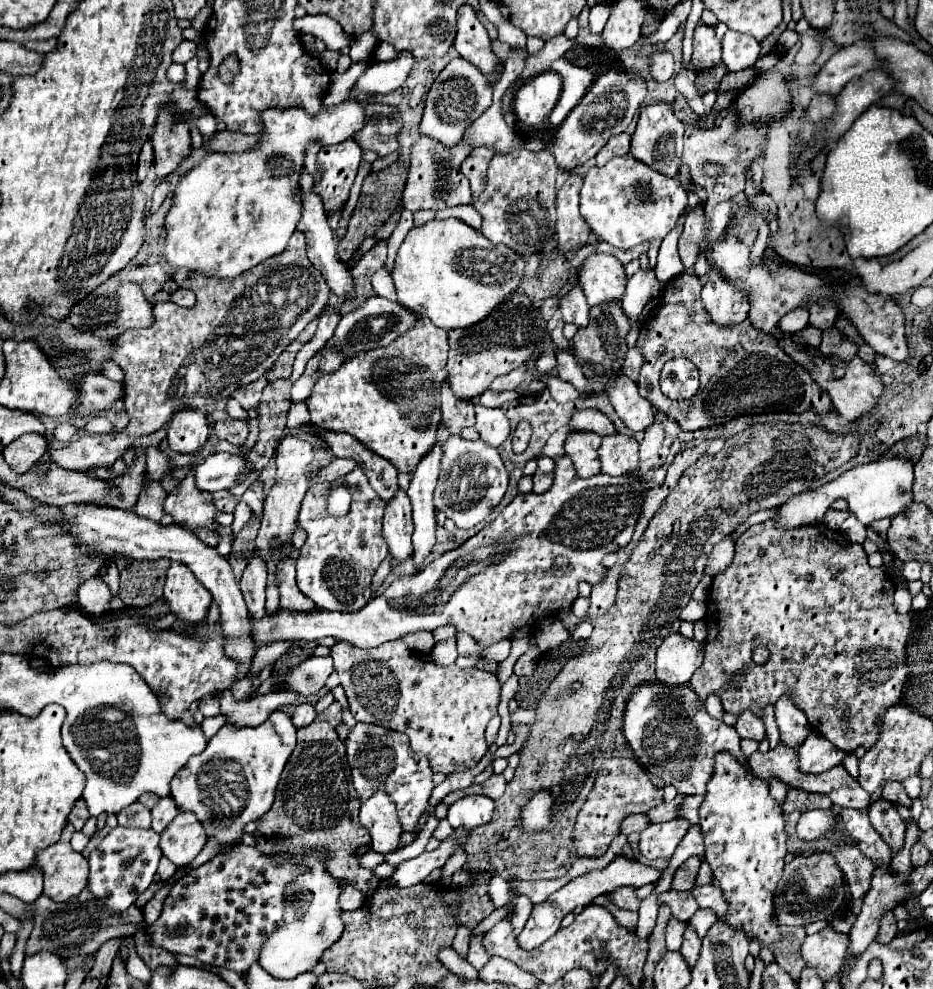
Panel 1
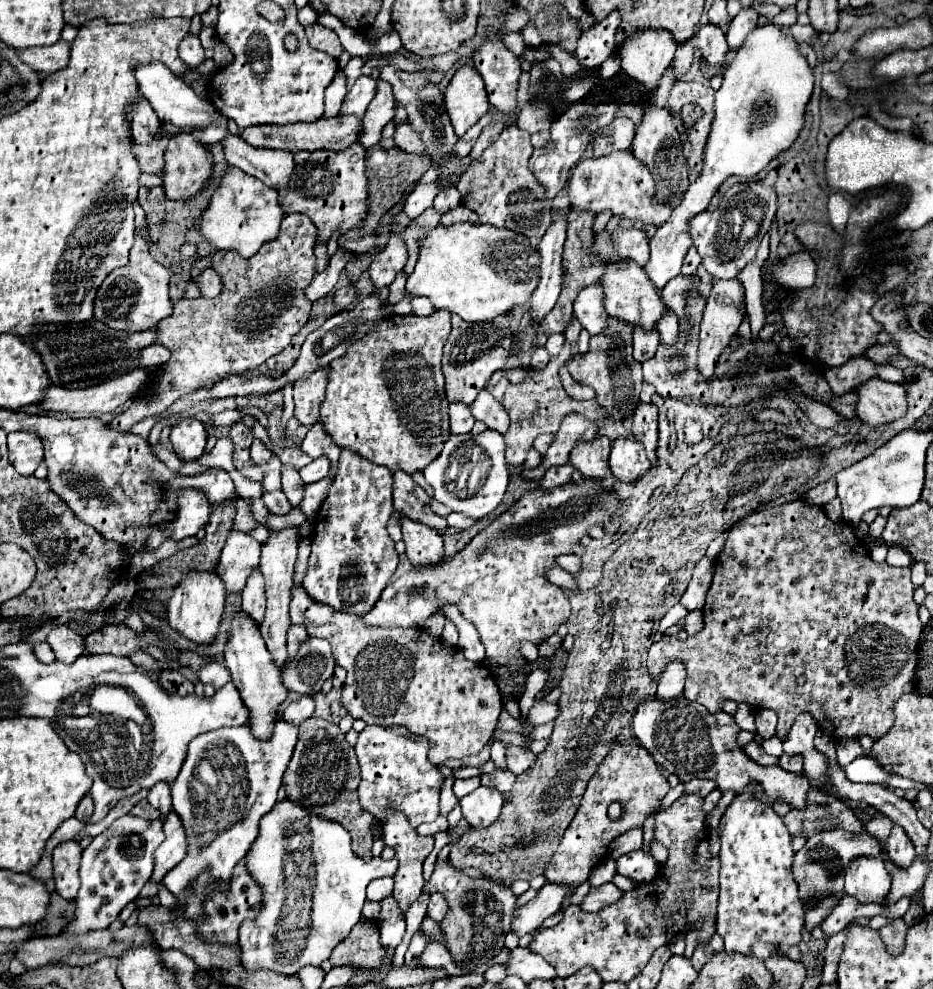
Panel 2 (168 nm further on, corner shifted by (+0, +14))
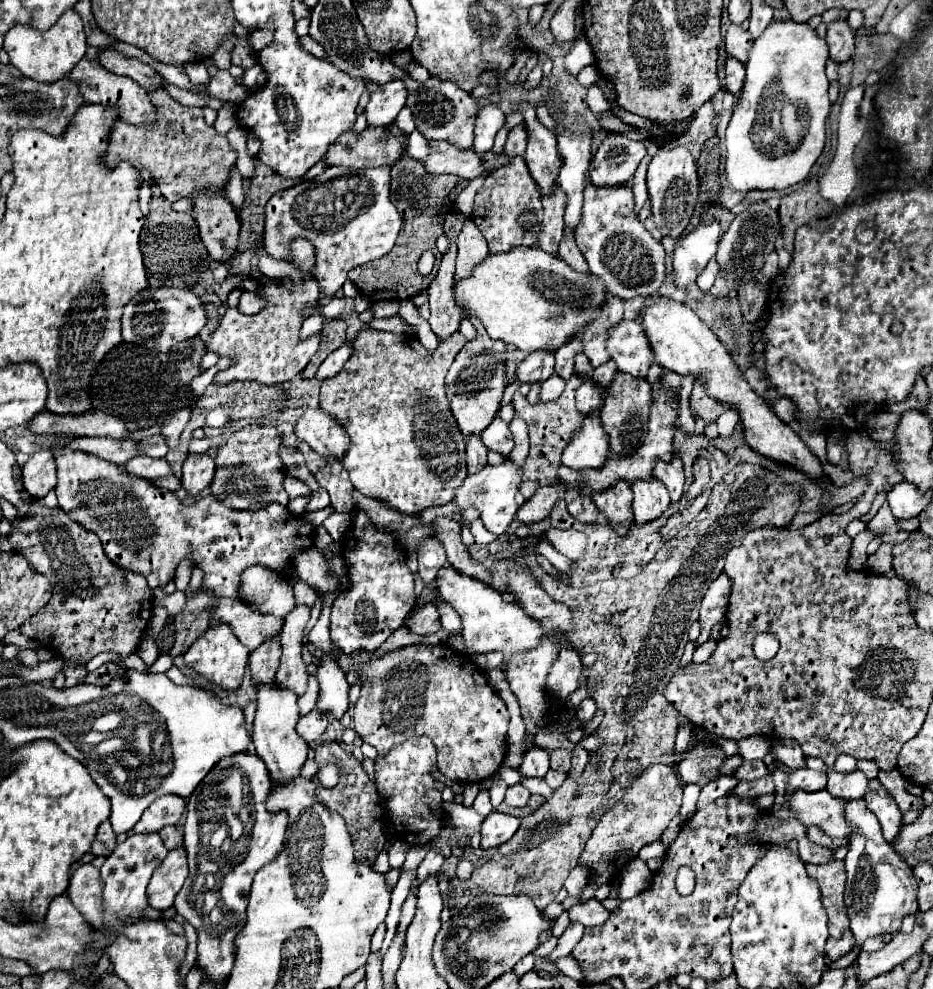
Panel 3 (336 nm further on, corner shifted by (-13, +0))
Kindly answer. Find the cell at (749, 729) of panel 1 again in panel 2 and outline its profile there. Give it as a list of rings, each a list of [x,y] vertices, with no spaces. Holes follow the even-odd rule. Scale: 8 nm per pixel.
[[[760,709],[756,713],[756,733],[762,739],[768,739],[776,733],[774,729],[776,729],[776,713],[770,709]]]

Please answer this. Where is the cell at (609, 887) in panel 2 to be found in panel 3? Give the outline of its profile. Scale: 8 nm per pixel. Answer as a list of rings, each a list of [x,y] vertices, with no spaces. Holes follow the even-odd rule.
[[[587,899],[585,903],[577,903],[569,909],[569,919],[573,923],[581,923],[585,927],[595,927],[595,925],[603,925],[609,917],[609,911],[595,899]]]

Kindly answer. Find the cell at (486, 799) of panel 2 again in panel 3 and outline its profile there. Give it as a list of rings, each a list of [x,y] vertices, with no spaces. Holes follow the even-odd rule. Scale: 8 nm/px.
[[[495,811],[489,813],[485,817],[485,823],[481,825],[481,847],[491,849],[491,847],[503,845],[505,841],[509,841],[515,835],[519,825],[521,825],[519,817],[495,813]]]

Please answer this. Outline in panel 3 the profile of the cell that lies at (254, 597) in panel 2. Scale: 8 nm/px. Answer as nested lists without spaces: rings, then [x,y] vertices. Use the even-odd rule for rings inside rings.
[[[277,641],[263,643],[251,653],[249,659],[249,669],[251,669],[251,679],[253,685],[273,685],[275,683],[275,673],[279,667],[281,659],[281,645]]]

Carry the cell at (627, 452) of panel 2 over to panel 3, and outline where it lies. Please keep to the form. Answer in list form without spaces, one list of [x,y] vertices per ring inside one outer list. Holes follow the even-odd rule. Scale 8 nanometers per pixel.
[[[649,479],[647,483],[635,483],[635,487],[631,489],[635,495],[633,511],[637,525],[645,525],[659,519],[671,503],[667,489],[663,487],[663,483],[657,483],[657,479]]]

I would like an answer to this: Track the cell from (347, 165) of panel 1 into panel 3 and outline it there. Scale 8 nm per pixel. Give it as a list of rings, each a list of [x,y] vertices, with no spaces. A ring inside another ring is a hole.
[[[327,167],[315,179],[303,181],[291,189],[285,189],[273,195],[265,207],[265,239],[263,239],[265,251],[273,259],[289,261],[293,239],[301,237],[301,239],[311,241],[311,245],[315,247],[315,265],[311,269],[311,275],[319,283],[321,297],[335,297],[347,279],[345,275],[353,267],[385,257],[395,245],[397,233],[401,229],[401,217],[389,199],[389,183],[391,183],[389,167],[377,167],[377,169]]]

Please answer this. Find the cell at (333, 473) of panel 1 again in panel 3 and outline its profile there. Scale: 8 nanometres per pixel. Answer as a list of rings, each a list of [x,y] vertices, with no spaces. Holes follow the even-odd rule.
[[[317,489],[315,493],[311,493],[311,499],[309,499],[307,507],[305,507],[305,513],[325,509],[327,505],[329,505],[329,493],[325,489]]]

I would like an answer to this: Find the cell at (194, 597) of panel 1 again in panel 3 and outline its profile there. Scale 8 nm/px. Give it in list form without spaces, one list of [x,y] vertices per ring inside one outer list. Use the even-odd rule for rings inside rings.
[[[219,625],[215,629],[207,629],[203,633],[203,637],[199,637],[191,649],[183,655],[183,663],[193,669],[197,675],[205,677],[207,681],[227,689],[227,691],[235,691],[239,689],[241,681],[243,681],[243,675],[245,675],[245,667],[249,663],[249,651],[247,647],[231,633],[229,625]]]

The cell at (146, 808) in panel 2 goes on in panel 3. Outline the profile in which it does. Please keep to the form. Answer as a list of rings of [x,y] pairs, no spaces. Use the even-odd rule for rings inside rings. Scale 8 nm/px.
[[[171,825],[171,827],[165,827],[159,835],[161,835],[161,839],[163,839],[163,843],[165,843],[165,847],[167,847],[169,851],[183,845],[183,835],[181,835],[179,829],[173,827],[173,825]]]

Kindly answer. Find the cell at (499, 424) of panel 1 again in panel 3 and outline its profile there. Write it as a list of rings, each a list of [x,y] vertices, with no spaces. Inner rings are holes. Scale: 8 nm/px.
[[[495,417],[491,421],[487,431],[483,431],[481,441],[489,451],[497,451],[501,455],[509,455],[513,449],[513,435],[509,431],[509,425],[501,417]]]

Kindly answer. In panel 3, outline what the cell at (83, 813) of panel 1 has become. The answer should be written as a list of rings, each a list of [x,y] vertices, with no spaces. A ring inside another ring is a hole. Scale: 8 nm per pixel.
[[[105,821],[99,831],[97,831],[97,837],[93,841],[93,847],[91,847],[91,853],[93,855],[111,855],[111,851],[117,847],[117,835],[113,833],[111,829],[111,823]]]

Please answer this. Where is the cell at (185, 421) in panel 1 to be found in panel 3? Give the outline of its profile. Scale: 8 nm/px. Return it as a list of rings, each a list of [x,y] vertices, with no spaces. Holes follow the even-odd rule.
[[[205,453],[189,455],[183,465],[181,485],[191,497],[195,497],[211,483],[213,475],[215,475],[215,461],[209,455],[205,455]]]

